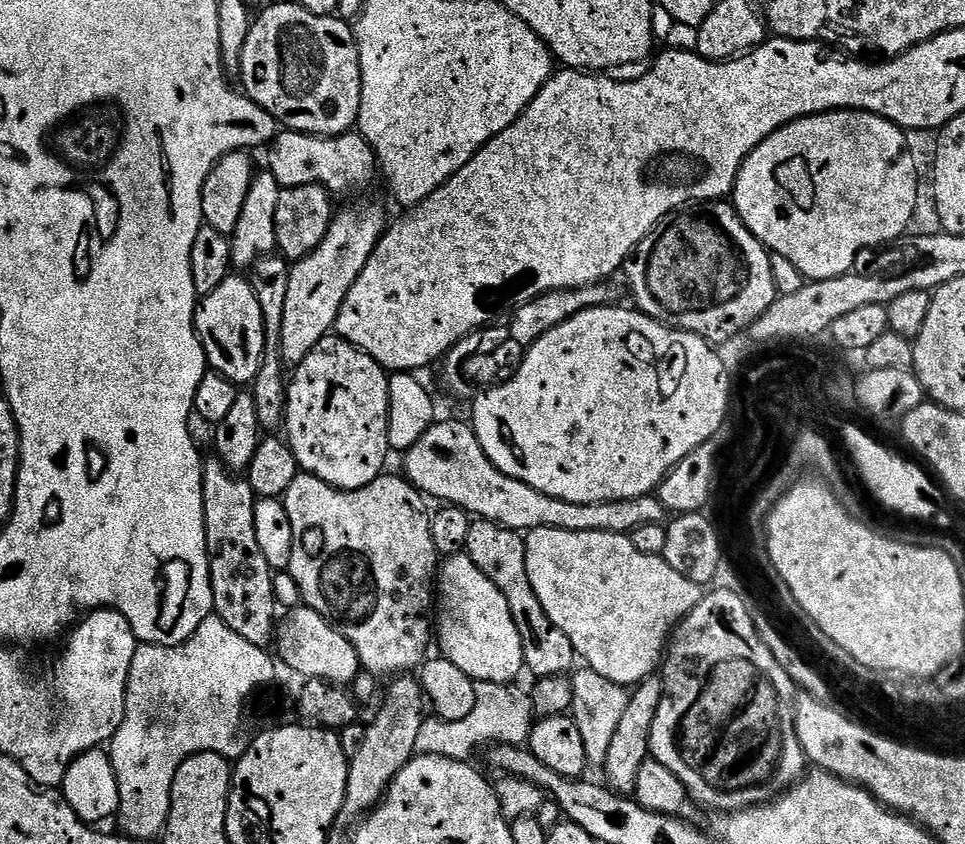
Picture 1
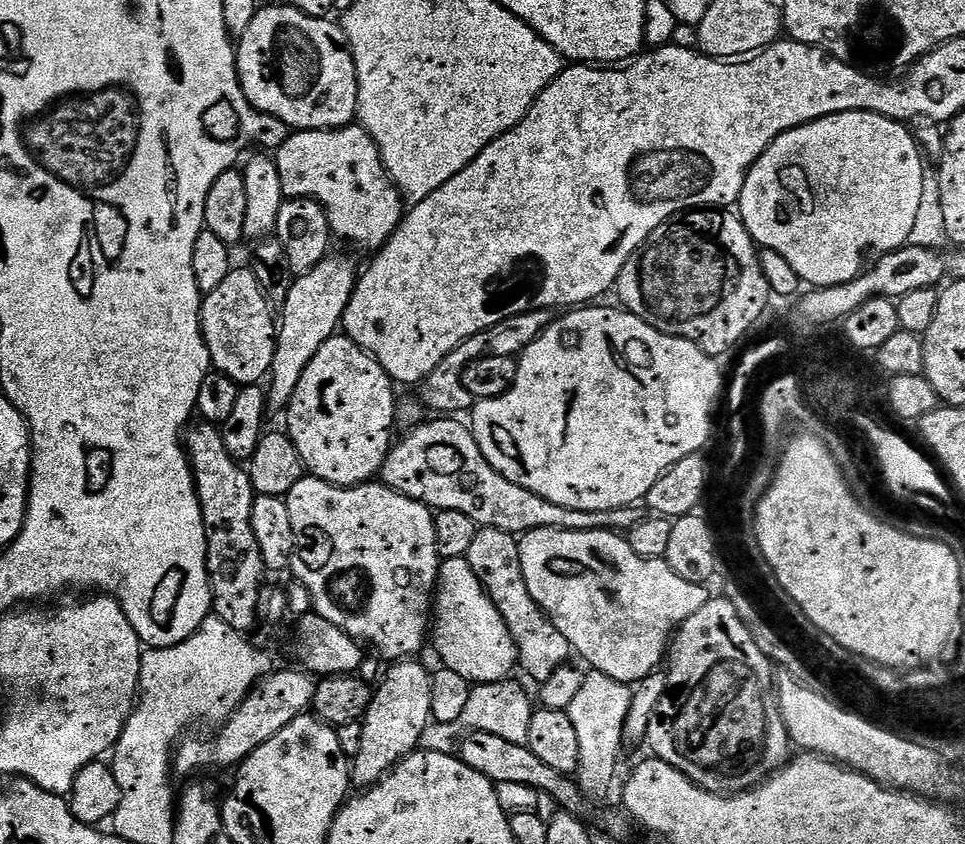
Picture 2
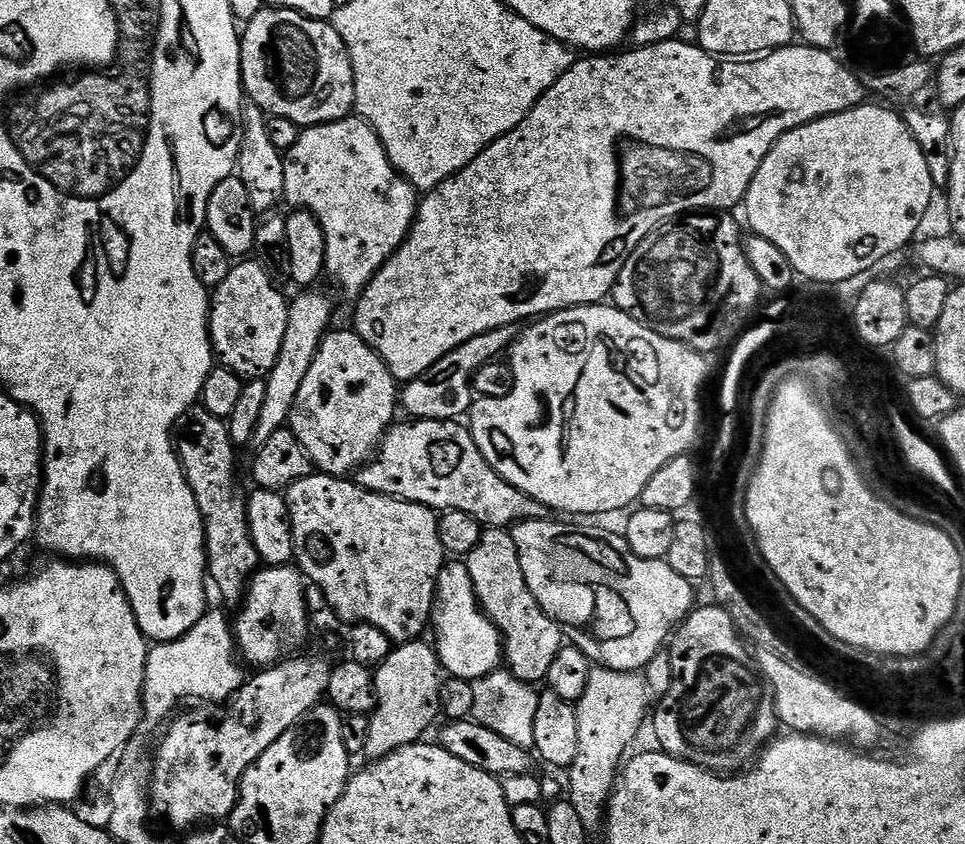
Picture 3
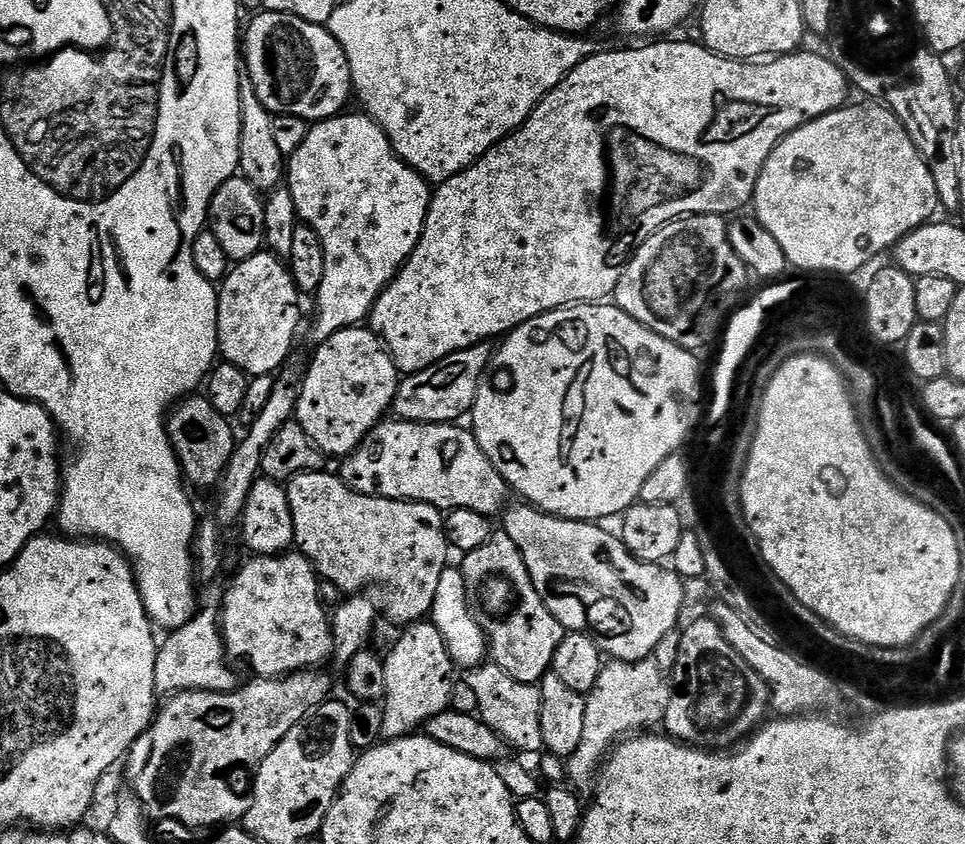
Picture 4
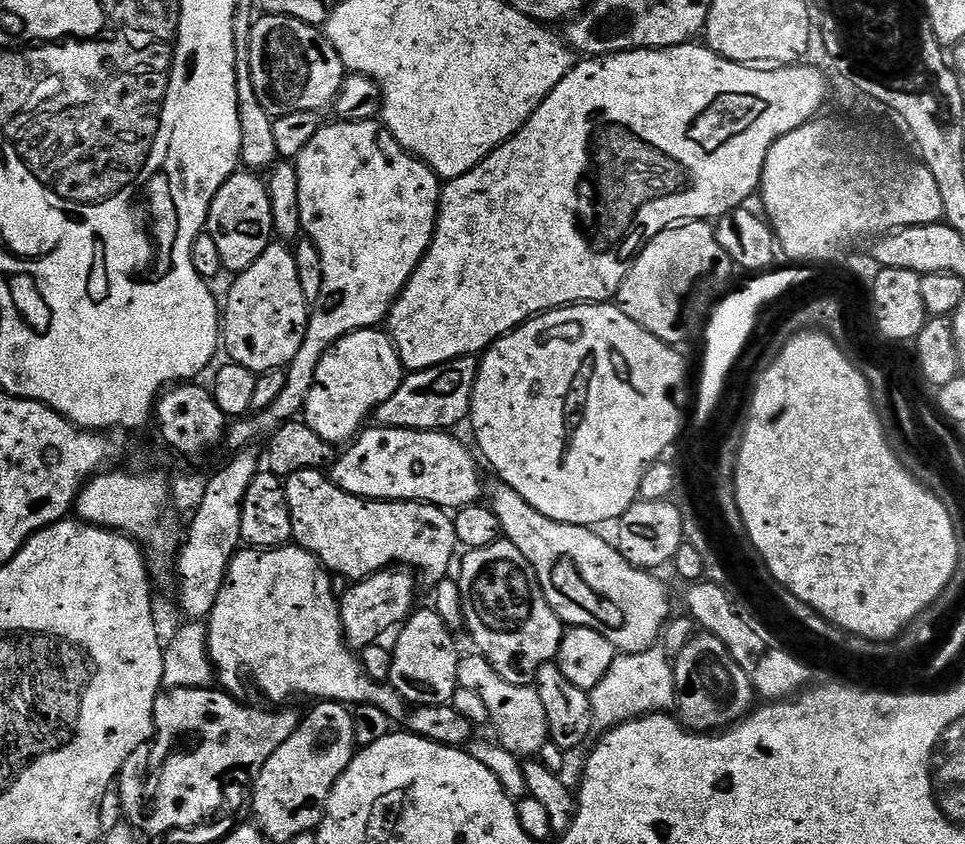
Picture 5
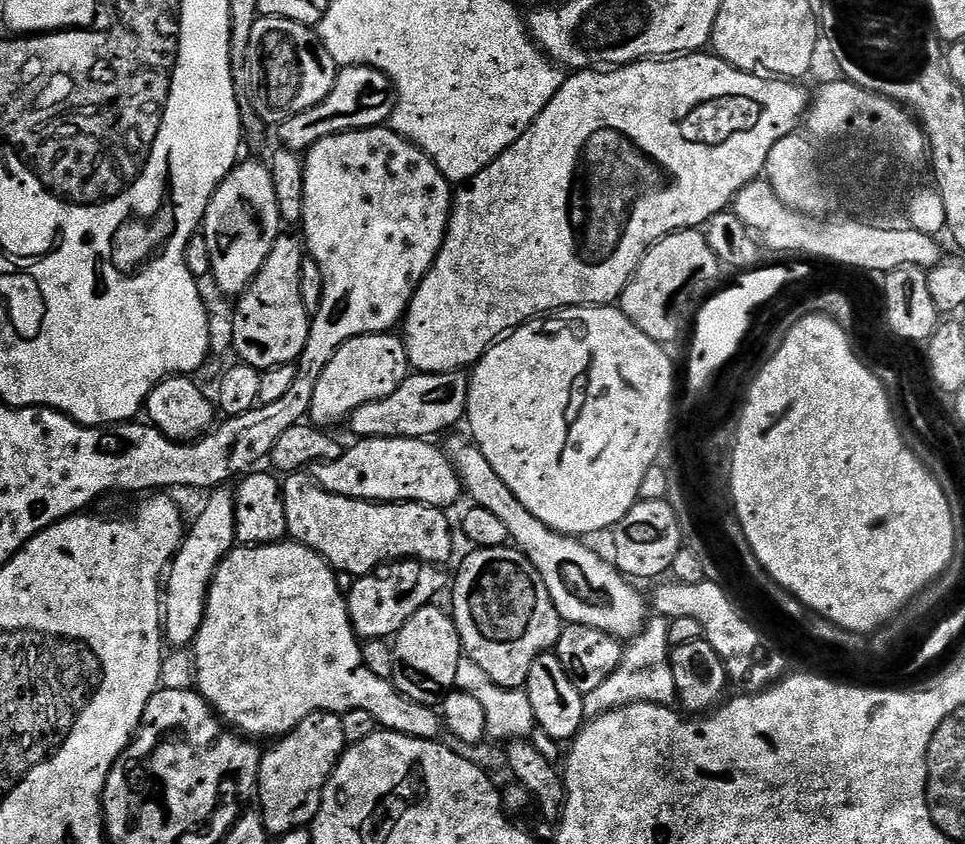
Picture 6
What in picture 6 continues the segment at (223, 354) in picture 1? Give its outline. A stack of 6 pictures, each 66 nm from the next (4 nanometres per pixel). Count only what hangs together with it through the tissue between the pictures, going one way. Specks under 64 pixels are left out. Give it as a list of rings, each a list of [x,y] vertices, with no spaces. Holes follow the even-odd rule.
[[[281,234],[274,242],[262,270],[258,270],[258,274],[252,279],[248,289],[241,292],[235,301],[237,304],[236,313],[232,316],[232,348],[240,355],[237,357],[252,368],[263,370],[283,364],[296,364],[306,346],[310,313],[302,302],[302,290],[300,289],[302,262],[306,259],[306,252],[301,241],[297,237],[296,240],[288,234]]]

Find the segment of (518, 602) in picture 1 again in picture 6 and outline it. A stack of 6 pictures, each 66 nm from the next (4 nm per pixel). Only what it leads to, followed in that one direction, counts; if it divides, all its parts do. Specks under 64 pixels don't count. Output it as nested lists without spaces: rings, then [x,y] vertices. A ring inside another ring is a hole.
[[[515,546],[476,548],[461,562],[456,576],[454,572],[451,592],[450,615],[456,622],[463,655],[482,666],[498,686],[523,689],[528,682],[530,666],[534,666],[534,658],[555,649],[562,627],[550,590],[546,590],[546,582],[542,582],[538,570]]]

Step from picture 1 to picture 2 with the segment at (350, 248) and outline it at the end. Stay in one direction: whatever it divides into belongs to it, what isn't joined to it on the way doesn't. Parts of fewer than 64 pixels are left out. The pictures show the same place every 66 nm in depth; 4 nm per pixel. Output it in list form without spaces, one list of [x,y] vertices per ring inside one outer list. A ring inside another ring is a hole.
[[[335,254],[325,256],[324,260],[318,262],[318,266],[305,276],[293,279],[290,294],[282,305],[284,317],[281,315],[278,320],[274,362],[266,384],[268,406],[273,413],[283,413],[287,409],[294,390],[298,390],[298,382],[302,382],[306,366],[310,366],[310,358],[314,358],[314,354],[322,350],[322,346],[331,336],[337,335],[357,279],[358,267],[356,268],[355,262]]]

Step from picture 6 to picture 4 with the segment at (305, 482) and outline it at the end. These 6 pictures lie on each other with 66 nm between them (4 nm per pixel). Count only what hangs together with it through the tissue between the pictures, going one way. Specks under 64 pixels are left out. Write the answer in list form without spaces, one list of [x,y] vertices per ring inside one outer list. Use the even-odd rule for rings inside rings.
[[[328,470],[303,472],[294,479],[287,481],[290,514],[294,514],[294,534],[296,535],[294,544],[298,549],[299,555],[306,557],[325,581],[333,583],[344,594],[360,594],[365,590],[372,590],[368,588],[374,587],[375,584],[385,584],[386,587],[393,588],[396,591],[396,597],[388,604],[388,616],[394,623],[400,624],[399,626],[411,626],[423,621],[432,611],[432,603],[434,602],[434,594],[438,590],[438,582],[442,579],[445,568],[449,567],[450,564],[450,560],[448,560],[450,545],[448,536],[444,533],[445,513],[432,504],[418,504],[415,500],[387,500],[385,496],[367,496],[361,492],[354,491],[340,479],[339,475],[332,473],[331,476],[330,472]]]

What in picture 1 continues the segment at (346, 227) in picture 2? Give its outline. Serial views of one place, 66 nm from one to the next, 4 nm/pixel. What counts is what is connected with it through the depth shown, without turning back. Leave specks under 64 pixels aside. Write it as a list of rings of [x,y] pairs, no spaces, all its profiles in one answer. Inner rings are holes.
[[[284,130],[270,145],[272,157],[267,167],[278,178],[281,189],[297,188],[303,184],[321,184],[329,193],[344,192],[347,188],[364,188],[378,176],[376,153],[355,131],[343,136],[311,136],[305,132]]]

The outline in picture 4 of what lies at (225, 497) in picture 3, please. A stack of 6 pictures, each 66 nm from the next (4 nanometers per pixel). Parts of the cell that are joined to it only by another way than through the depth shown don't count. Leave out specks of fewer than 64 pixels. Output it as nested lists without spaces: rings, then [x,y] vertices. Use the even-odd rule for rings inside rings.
[[[193,394],[177,403],[167,417],[168,437],[180,463],[184,479],[193,489],[211,488],[219,485],[230,462],[232,452],[238,443],[238,436],[232,433],[233,421],[218,414],[208,401],[207,395]]]

